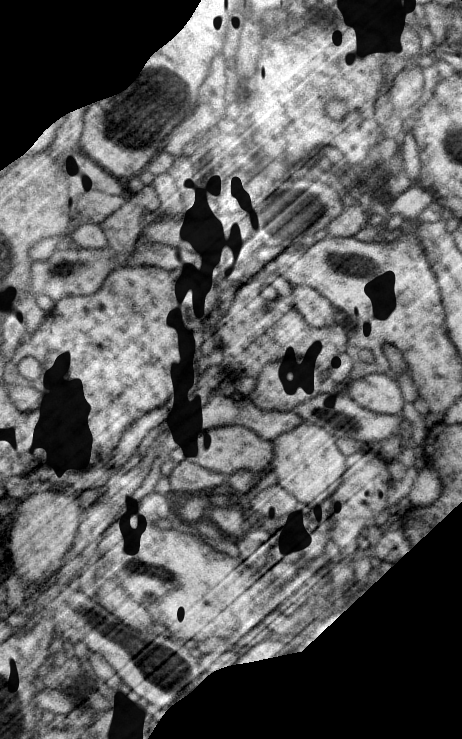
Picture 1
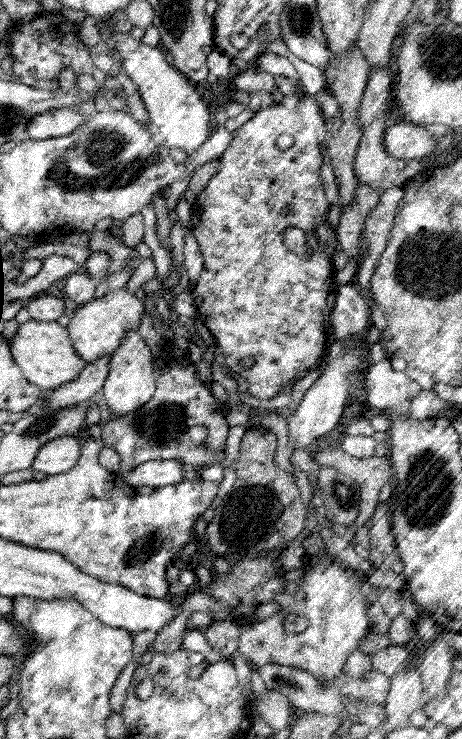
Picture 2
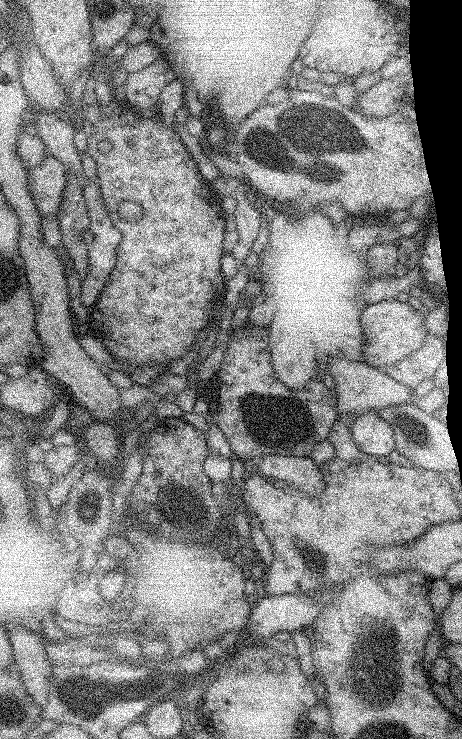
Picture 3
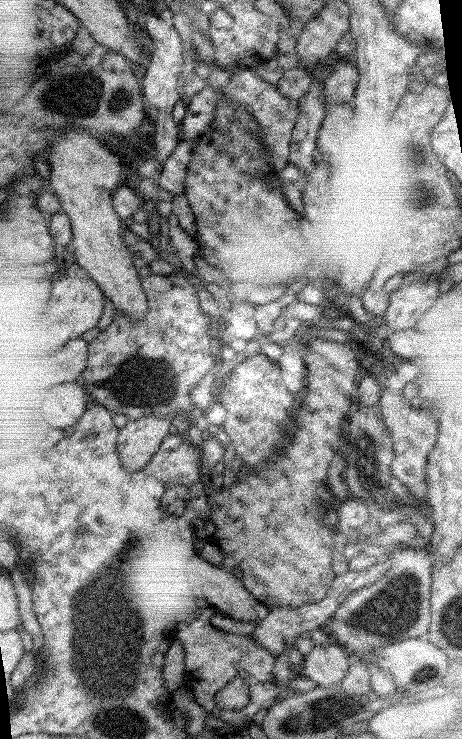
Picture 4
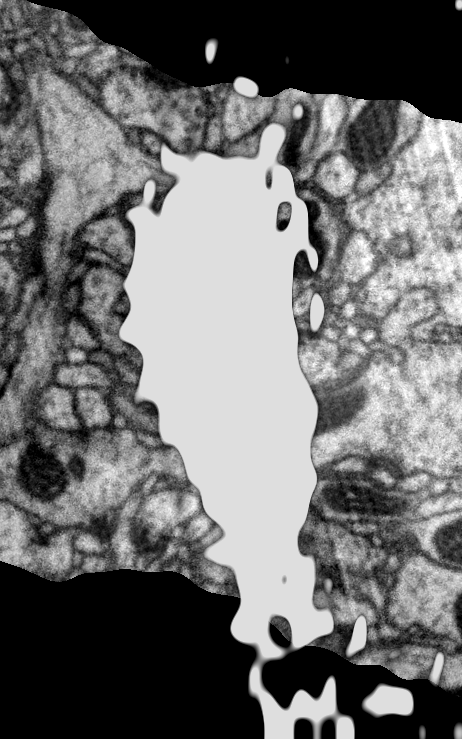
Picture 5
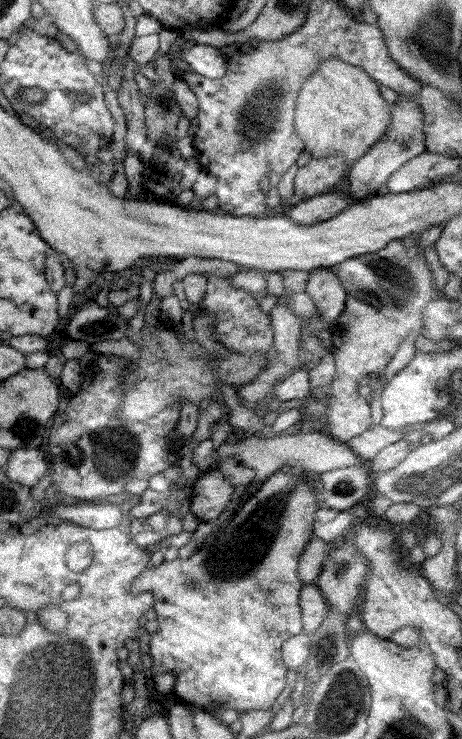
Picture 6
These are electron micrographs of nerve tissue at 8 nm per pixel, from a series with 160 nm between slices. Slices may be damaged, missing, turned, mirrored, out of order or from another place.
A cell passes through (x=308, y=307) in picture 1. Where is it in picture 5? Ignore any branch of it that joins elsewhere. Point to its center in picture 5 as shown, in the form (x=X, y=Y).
(x=360, y=259)

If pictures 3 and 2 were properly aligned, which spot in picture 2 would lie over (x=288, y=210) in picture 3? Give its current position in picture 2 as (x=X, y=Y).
(x=128, y=219)

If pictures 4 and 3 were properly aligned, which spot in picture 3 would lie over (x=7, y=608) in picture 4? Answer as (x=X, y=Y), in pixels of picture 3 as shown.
(x=461, y=620)

